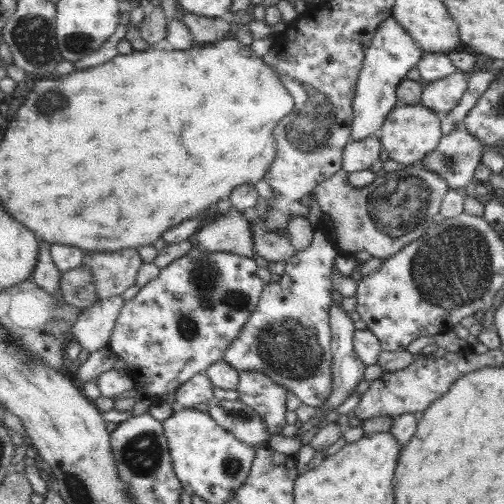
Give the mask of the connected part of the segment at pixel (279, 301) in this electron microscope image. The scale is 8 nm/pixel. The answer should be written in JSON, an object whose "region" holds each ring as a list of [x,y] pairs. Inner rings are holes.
{"region":[[[316,228],[312,242],[301,251],[295,251],[285,262],[285,270],[278,281],[265,283],[261,292],[261,301],[257,309],[246,322],[238,338],[225,350],[224,359],[232,367],[242,372],[254,370],[262,372],[302,401],[304,405],[322,407],[330,392],[332,392],[333,378],[331,368],[333,352],[331,347],[331,328],[329,325],[329,306],[332,296],[332,268],[334,268],[337,250],[326,238],[321,228]]]}

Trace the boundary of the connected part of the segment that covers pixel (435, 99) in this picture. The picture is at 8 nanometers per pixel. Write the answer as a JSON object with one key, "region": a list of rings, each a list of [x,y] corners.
{"region":[[[457,70],[446,78],[429,82],[423,88],[420,104],[439,115],[447,114],[462,98],[467,87],[466,76],[466,73]]]}

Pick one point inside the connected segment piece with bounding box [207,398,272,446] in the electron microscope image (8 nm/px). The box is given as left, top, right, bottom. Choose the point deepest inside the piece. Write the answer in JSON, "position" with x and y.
{"position":[236,418]}

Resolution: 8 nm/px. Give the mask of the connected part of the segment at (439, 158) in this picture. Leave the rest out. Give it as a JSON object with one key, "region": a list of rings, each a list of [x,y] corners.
{"region":[[[461,125],[442,135],[438,146],[423,158],[422,164],[438,173],[448,190],[463,192],[475,177],[483,152],[484,145]]]}

